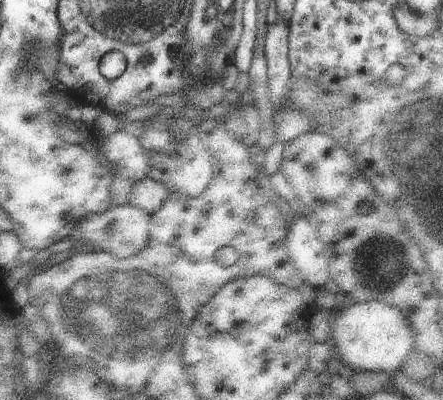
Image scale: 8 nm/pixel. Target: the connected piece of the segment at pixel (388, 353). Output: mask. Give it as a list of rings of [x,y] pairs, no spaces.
[[[380,301],[354,302],[346,309],[338,312],[332,321],[331,333],[334,336],[335,357],[341,364],[349,366],[352,371],[393,372],[401,368],[406,357],[414,351],[414,331],[410,329],[410,321],[406,314],[394,305],[386,305]]]

